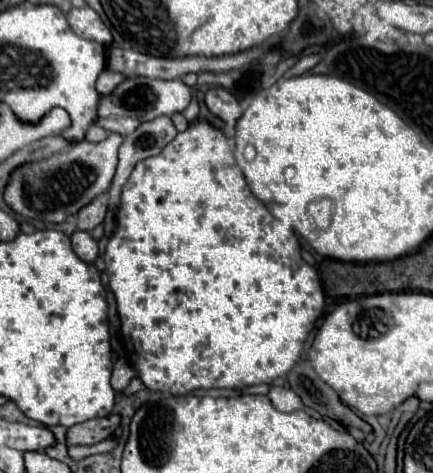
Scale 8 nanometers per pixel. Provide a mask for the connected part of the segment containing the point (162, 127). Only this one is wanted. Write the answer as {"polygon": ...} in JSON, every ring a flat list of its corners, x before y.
{"polygon":[[157,117,153,121,141,123,137,131,123,137,123,145,119,149,119,165,113,179,113,187,109,191,111,203,117,203,121,187,133,173,137,161,159,155,167,143,177,137,177,129,169,117]]}

